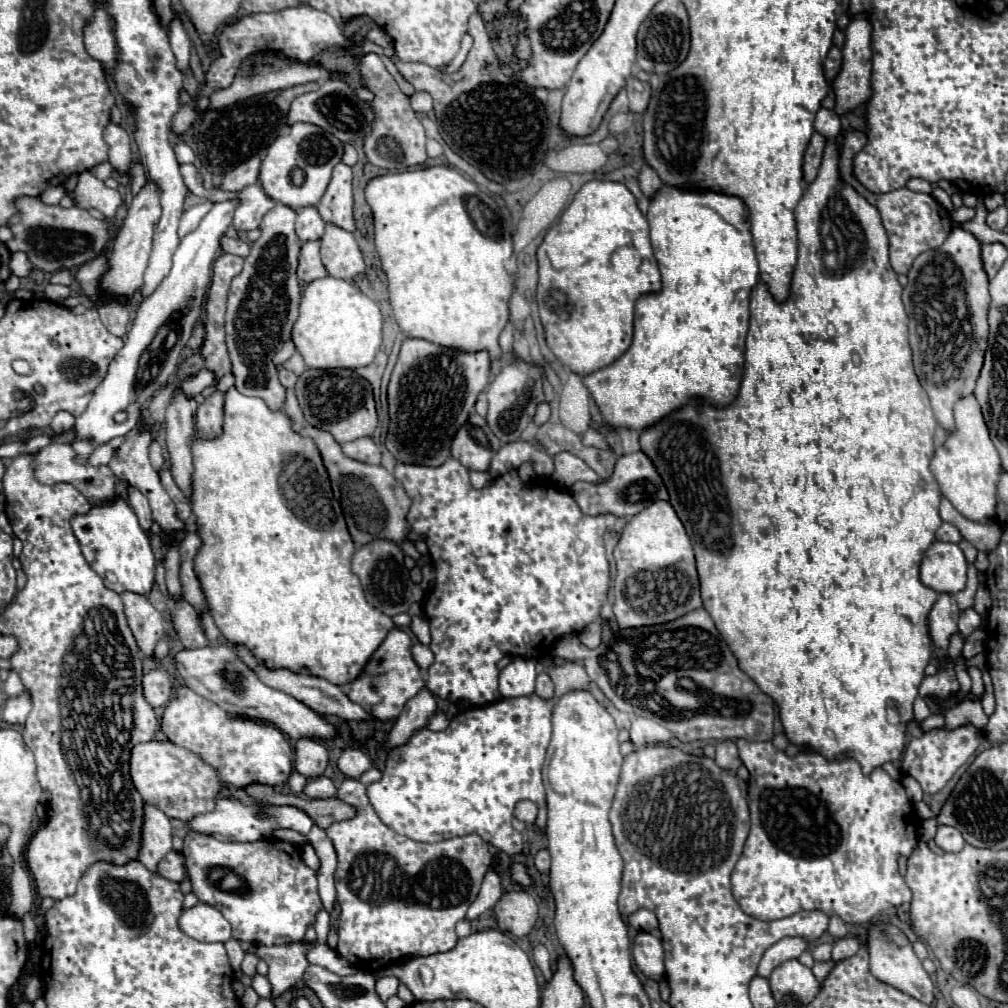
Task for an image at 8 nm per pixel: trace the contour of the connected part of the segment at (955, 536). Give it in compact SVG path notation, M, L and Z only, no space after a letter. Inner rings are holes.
M943 522L941 526L939 526L939 530L937 530L937 540L943 540L943 542L961 542L961 534L959 534L959 530L953 526L953 524L947 524L947 522Z

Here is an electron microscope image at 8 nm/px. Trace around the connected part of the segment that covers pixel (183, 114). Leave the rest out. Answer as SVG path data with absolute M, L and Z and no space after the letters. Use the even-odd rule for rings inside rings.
M181 106L179 112L173 116L173 132L183 134L199 116L203 116L203 114L197 114L193 106Z

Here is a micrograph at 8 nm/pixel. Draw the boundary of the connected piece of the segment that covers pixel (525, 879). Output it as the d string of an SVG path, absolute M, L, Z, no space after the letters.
M511 864L511 868L509 868L509 874L511 874L511 880L513 880L513 884L519 884L521 888L529 888L529 886L533 886L533 876L527 872L527 868L523 866L523 864Z

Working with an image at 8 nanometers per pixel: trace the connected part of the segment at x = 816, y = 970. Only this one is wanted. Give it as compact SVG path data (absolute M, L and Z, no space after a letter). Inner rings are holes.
M829 960L829 962L815 962L815 966L813 966L813 974L815 974L815 978L819 980L819 982L823 982L825 978L827 978L827 974L831 972L831 968L833 968L833 960Z

